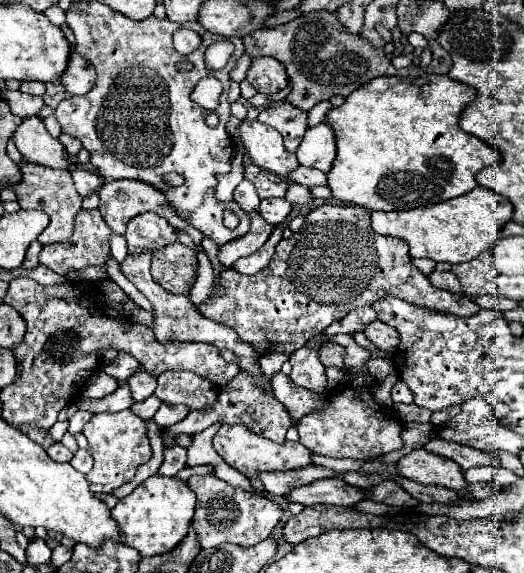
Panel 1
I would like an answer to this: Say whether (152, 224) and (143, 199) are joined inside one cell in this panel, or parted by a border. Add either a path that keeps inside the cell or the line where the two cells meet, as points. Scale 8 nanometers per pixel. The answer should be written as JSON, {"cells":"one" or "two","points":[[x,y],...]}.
{"cells":"two","points":[[125,236],[130,219],[145,212],[156,212],[160,217],[164,217],[164,219],[173,224],[176,229]]}

